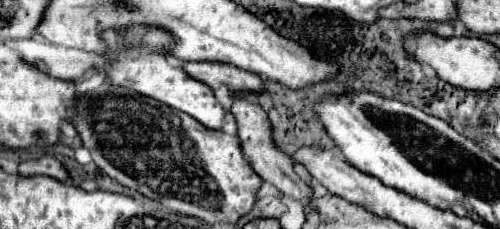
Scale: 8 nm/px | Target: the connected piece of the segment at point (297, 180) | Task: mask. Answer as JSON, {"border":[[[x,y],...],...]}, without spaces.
{"border":[[[235,99],[233,105],[231,105],[231,113],[239,125],[239,139],[241,139],[241,147],[243,147],[243,153],[249,157],[249,163],[251,167],[255,169],[255,173],[259,173],[259,177],[263,181],[269,181],[273,183],[285,197],[289,199],[295,199],[295,201],[301,201],[303,205],[307,205],[313,197],[311,193],[311,187],[295,173],[293,169],[293,161],[275,147],[273,139],[271,139],[271,125],[269,125],[269,119],[267,119],[267,113],[259,107],[259,105],[253,105],[249,103],[247,99]]]}

